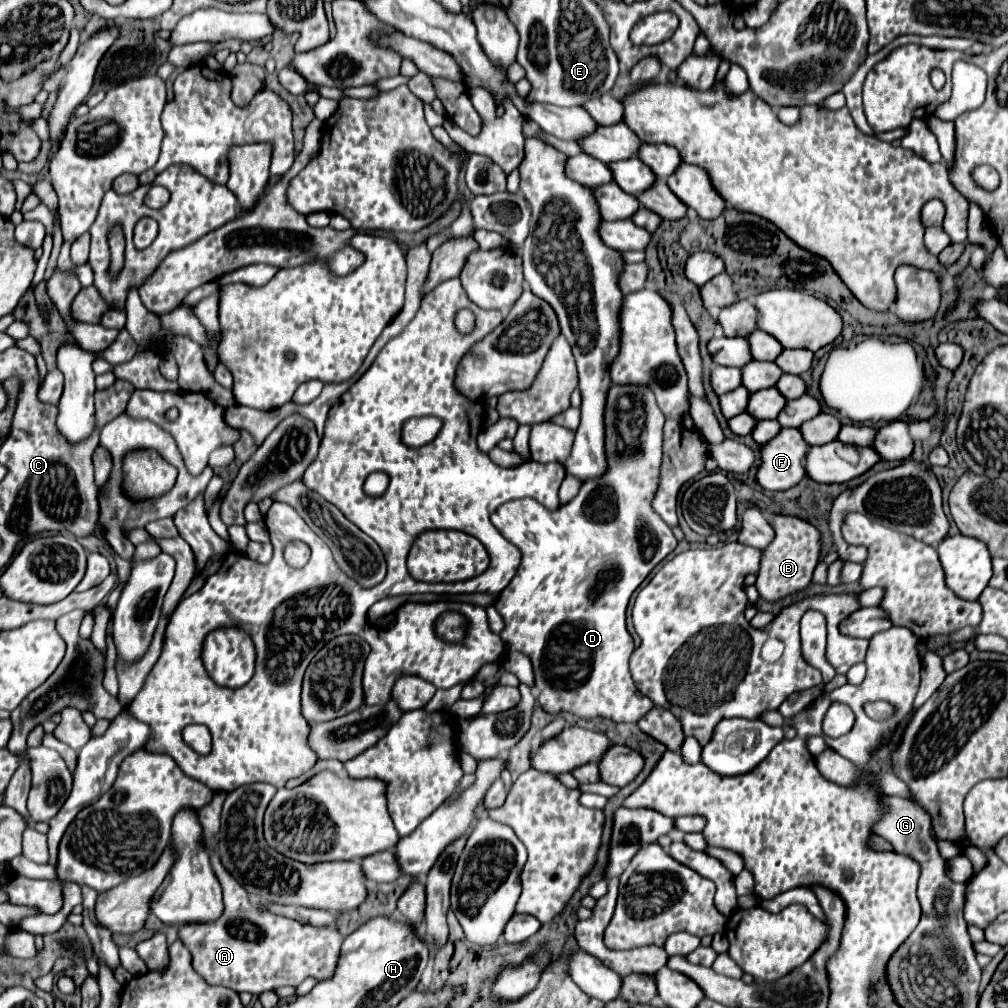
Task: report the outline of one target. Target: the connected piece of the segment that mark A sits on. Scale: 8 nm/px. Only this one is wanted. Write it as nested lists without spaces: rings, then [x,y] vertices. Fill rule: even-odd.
[[[210,850],[210,860],[224,890],[224,914],[216,922],[186,924],[178,930],[180,940],[192,952],[194,970],[208,984],[218,984],[236,992],[250,992],[258,996],[278,986],[296,988],[310,972],[316,980],[328,980],[334,976],[340,946],[344,942],[344,936],[338,932],[338,928],[312,926],[310,934],[306,932],[306,926],[296,920],[258,910],[248,902],[246,890],[224,870],[216,850]],[[248,972],[264,980],[246,980]]]

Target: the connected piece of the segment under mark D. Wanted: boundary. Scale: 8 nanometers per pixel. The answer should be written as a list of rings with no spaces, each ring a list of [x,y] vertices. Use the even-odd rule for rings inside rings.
[[[612,384],[604,412],[608,472],[596,480],[582,482],[576,498],[552,512],[536,500],[512,500],[502,504],[490,516],[496,530],[522,552],[522,564],[516,576],[496,600],[496,610],[506,624],[500,636],[508,652],[518,650],[530,656],[536,674],[538,704],[550,714],[568,710],[580,718],[604,716],[614,722],[638,722],[650,708],[654,708],[652,700],[638,692],[630,676],[628,660],[634,652],[634,640],[628,634],[624,620],[632,592],[678,544],[672,528],[652,512],[652,496],[656,494],[660,478],[662,428],[664,414],[652,396],[652,390],[636,384]],[[632,434],[640,436],[640,452],[636,454],[626,452],[626,442],[630,442]]]

